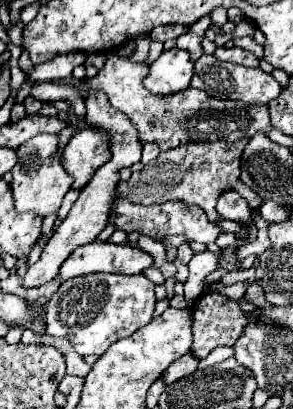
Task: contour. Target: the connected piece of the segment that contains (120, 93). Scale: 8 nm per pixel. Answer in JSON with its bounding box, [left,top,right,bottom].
[85,52,273,150]

